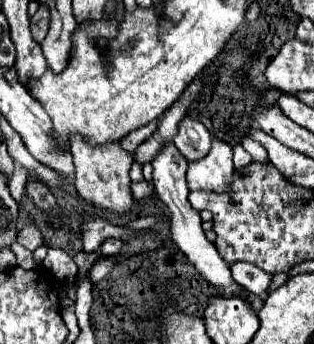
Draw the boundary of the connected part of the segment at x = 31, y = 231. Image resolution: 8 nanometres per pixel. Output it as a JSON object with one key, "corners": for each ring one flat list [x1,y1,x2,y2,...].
{"corners":[[32,220,26,222,26,226,18,232,18,242,28,248,30,252,34,252,38,246,42,246,42,238,40,238,40,230,34,226]]}

